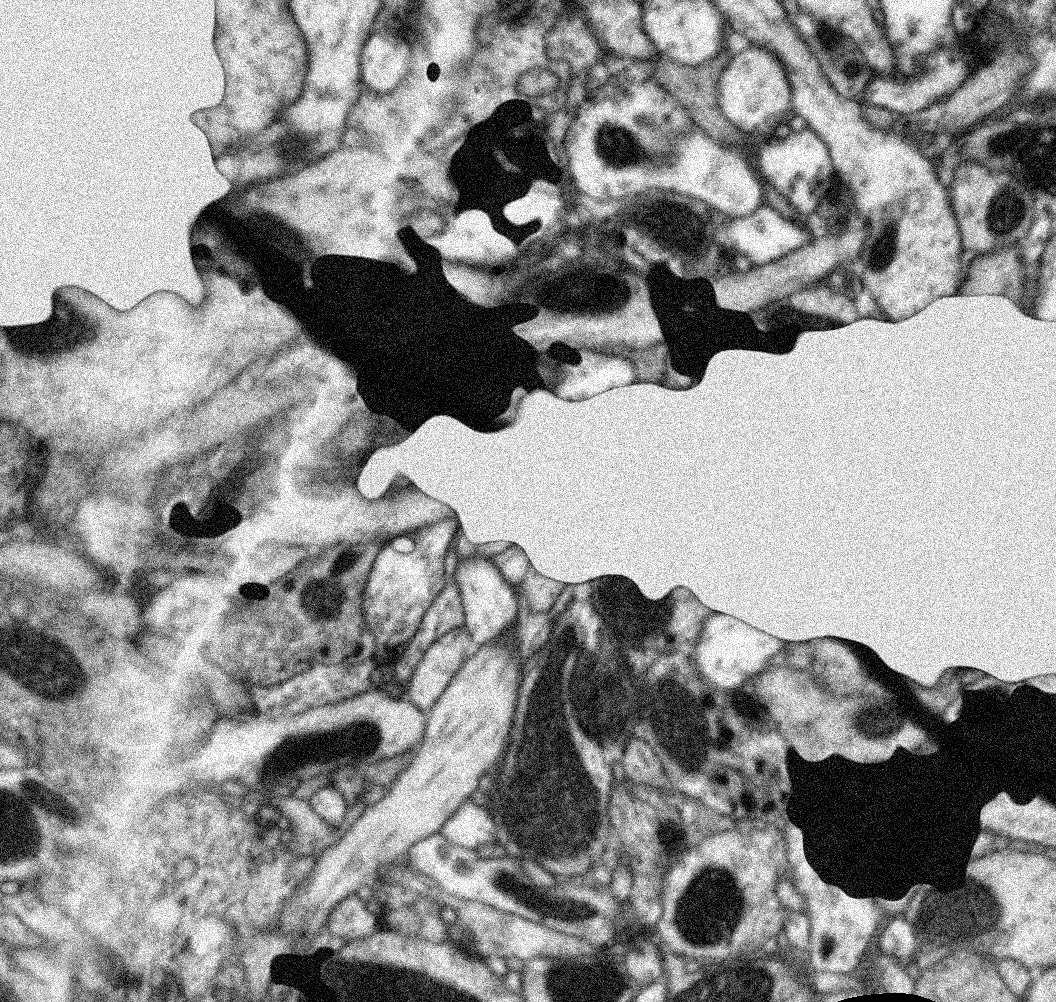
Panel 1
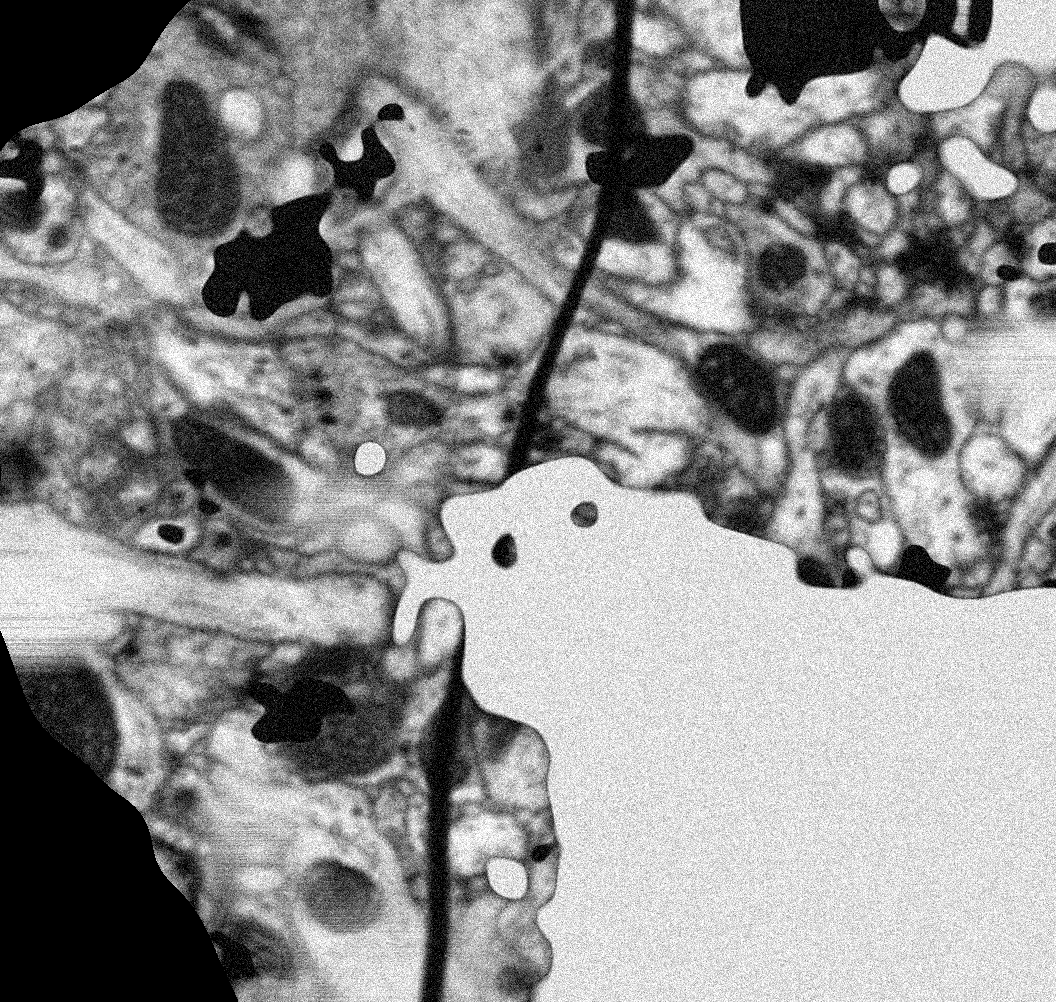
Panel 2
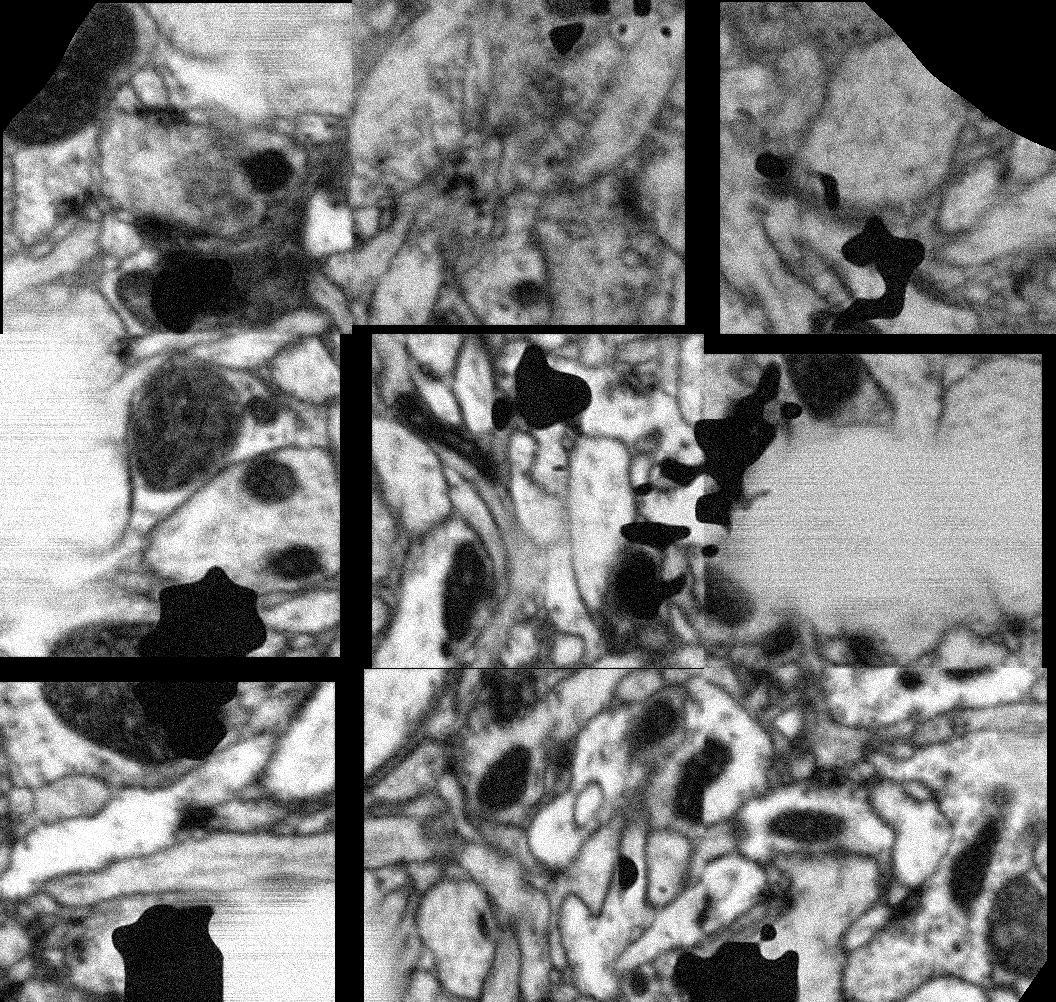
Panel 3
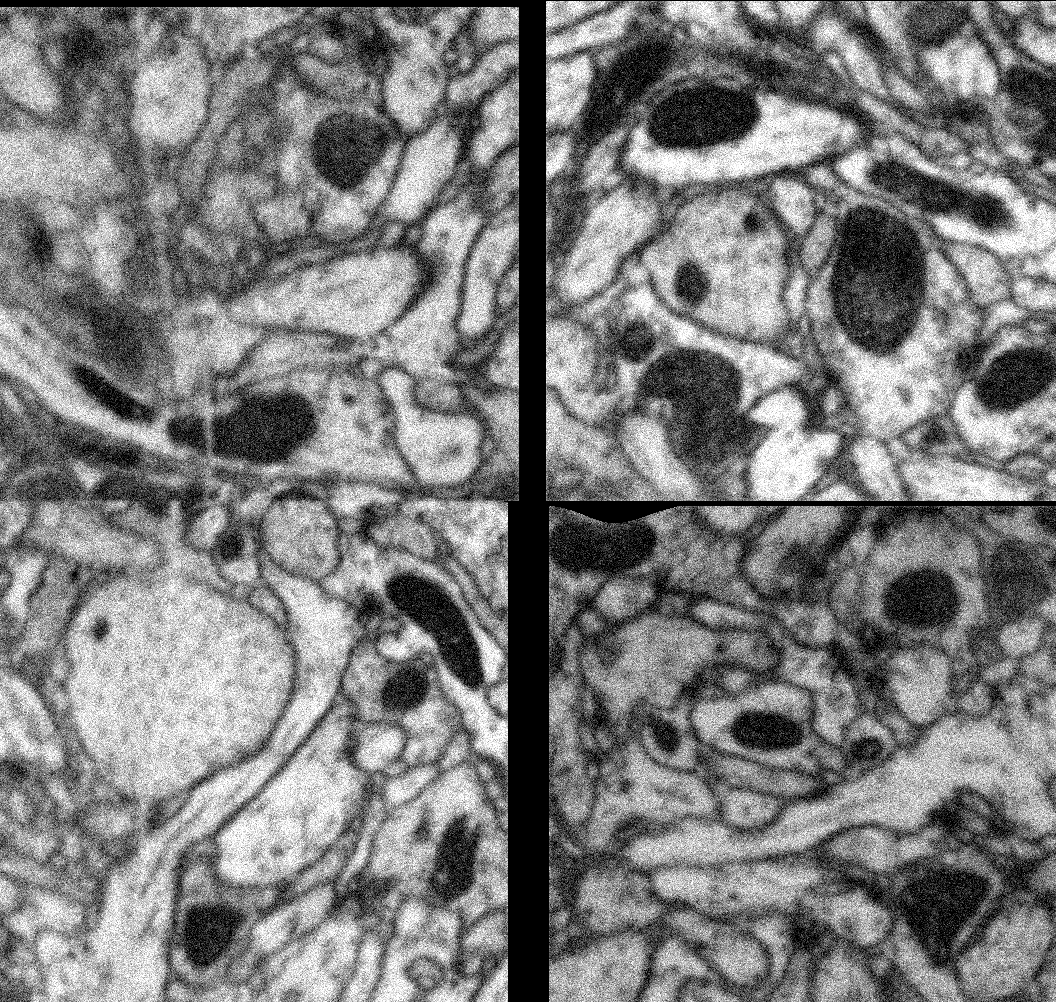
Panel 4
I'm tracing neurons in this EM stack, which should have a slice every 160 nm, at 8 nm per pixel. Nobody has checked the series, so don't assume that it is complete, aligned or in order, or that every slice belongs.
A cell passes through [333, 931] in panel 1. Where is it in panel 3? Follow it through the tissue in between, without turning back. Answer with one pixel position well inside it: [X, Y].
[149, 87]

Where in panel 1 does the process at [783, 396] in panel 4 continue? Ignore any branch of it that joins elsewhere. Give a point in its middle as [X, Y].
[737, 640]

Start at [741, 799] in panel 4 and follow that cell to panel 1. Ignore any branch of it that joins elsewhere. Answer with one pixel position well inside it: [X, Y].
[754, 93]

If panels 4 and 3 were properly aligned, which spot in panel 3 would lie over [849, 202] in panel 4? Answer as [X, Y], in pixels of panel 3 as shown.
[249, 702]

